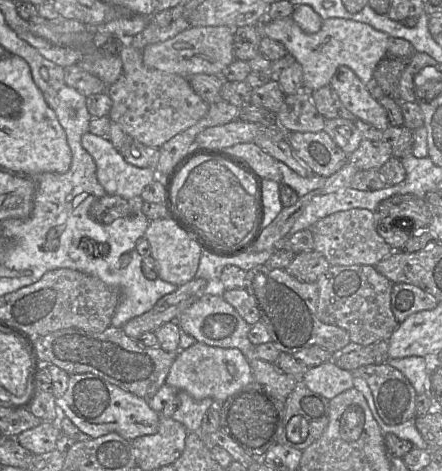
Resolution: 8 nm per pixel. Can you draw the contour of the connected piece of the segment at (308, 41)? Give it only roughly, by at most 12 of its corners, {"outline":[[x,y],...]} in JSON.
{"outline":[[292,17],[267,19],[262,36],[302,66],[308,93],[339,66],[366,84],[390,36],[338,17],[304,32]]}

